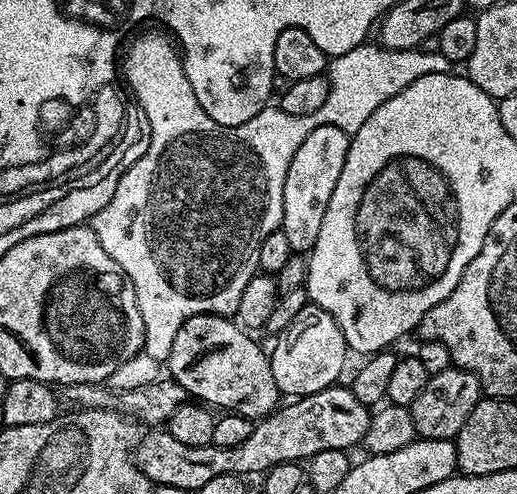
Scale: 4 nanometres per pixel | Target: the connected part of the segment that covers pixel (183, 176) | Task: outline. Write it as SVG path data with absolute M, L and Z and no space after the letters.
M160 31L157 32L149 32L146 36L139 37L130 46L129 53L126 56L124 53L123 56L124 83L127 85L128 91L135 97L137 107L145 111L147 125L145 153L143 158L139 158L139 162L135 162L135 166L131 166L123 174L123 178L119 178L119 186L115 186L115 194L111 198L111 202L107 202L107 206L103 206L103 210L99 210L99 214L95 214L91 221L95 238L99 238L99 246L103 246L103 250L107 250L107 254L111 258L115 258L115 262L121 267L121 271L129 277L129 283L132 284L135 290L135 298L139 302L139 314L143 316L145 347L129 358L127 362L121 363L116 368L115 373L108 376L106 383L111 385L114 392L137 390L160 379L161 372L159 372L158 360L161 360L161 362L168 361L171 354L171 342L175 342L175 334L179 334L183 322L187 322L196 316L232 317L236 313L239 298L243 294L243 289L247 287L247 282L251 282L251 278L258 275L259 246L263 246L263 238L267 238L267 234L276 232L281 227L283 182L287 180L287 166L291 166L291 158L295 158L295 150L299 150L299 146L303 146L303 138L307 138L307 134L311 134L311 130L315 130L324 124L330 124L331 126L339 126L339 130L344 132L355 133L359 130L359 126L363 126L363 122L367 122L367 118L371 118L371 114L375 114L375 110L379 110L379 106L383 106L383 102L387 102L387 98L395 98L395 94L399 94L399 90L403 90L407 86L411 86L411 82L415 82L415 78L423 78L427 74L443 74L450 71L451 68L449 59L436 50L425 52L426 50L421 48L412 48L411 50L395 51L390 48L382 48L373 42L366 42L355 46L355 50L347 50L347 54L340 56L341 76L332 77L327 102L323 102L323 106L319 110L315 110L313 116L287 114L280 106L267 106L263 110L259 110L259 114L255 114L255 118L243 122L243 126L228 128L227 126L219 126L219 122L212 120L203 110L203 106L199 106L199 98L195 98L195 90L191 90L191 82L187 82L187 74L181 65L178 49L171 43L168 35L162 34Z

